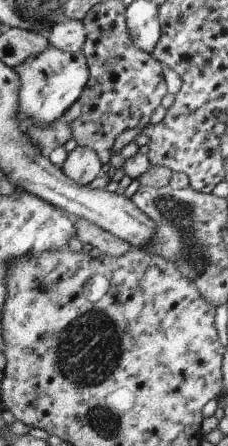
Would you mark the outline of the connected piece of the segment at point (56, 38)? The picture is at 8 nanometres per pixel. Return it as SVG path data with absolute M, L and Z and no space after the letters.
M67 19L65 23L53 25L47 39L53 47L60 48L61 51L69 54L76 54L82 51L86 38L87 33L84 31L82 21Z

